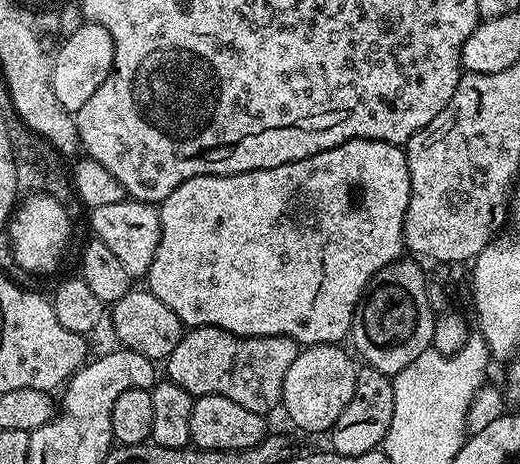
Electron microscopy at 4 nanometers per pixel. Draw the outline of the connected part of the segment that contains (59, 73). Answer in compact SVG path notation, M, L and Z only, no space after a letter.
M86 20L76 32L64 35L54 56L54 70L51 72L51 88L63 109L75 112L95 96L95 92L107 80L113 71L115 60L115 44L111 40L111 32L103 28L103 24Z

